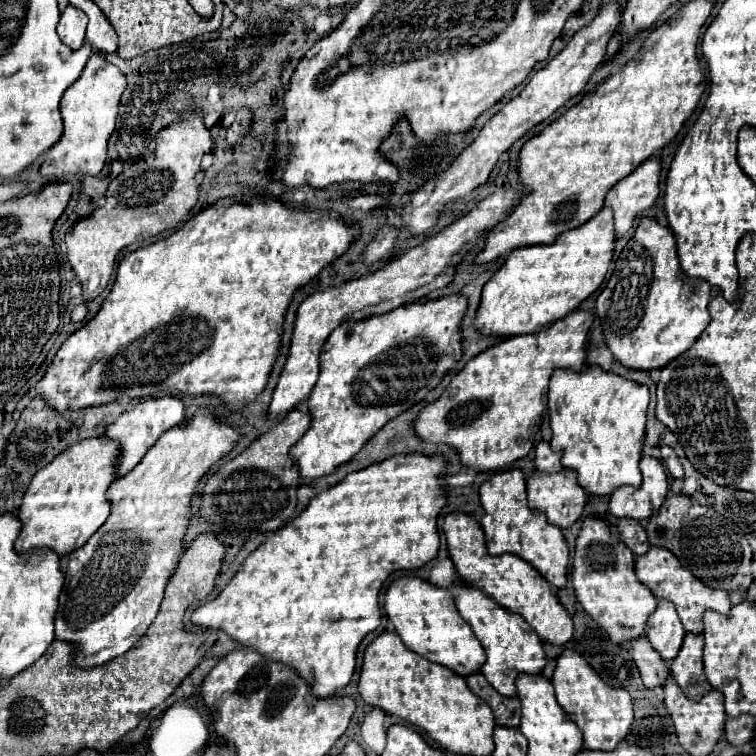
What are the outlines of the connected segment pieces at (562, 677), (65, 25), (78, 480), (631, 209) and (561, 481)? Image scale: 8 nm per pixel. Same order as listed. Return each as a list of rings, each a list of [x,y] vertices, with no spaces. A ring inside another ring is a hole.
[[[571,649],[563,651],[563,655],[557,659],[553,687],[559,705],[581,729],[585,737],[585,749],[613,751],[617,743],[627,737],[633,723],[633,703],[629,693],[625,689],[611,689],[579,653]]]
[[[67,5],[67,9],[61,13],[57,33],[67,47],[79,49],[85,43],[85,27],[87,27],[87,15],[81,9]]]
[[[93,437],[81,443],[73,443],[61,455],[57,455],[49,465],[35,473],[23,503],[19,509],[19,519],[23,529],[15,541],[15,549],[25,553],[33,547],[49,547],[59,555],[67,555],[77,547],[83,547],[93,531],[105,523],[109,517],[109,501],[105,491],[115,479],[115,467],[119,463],[121,443],[113,439]]]
[[[653,155],[609,191],[605,205],[613,207],[615,211],[617,237],[623,237],[631,229],[633,219],[639,217],[643,211],[651,209],[653,203],[657,201],[659,173],[661,173],[661,157]]]
[[[571,469],[551,475],[535,471],[527,481],[527,499],[531,511],[541,511],[549,523],[561,529],[575,525],[587,505],[587,493]]]

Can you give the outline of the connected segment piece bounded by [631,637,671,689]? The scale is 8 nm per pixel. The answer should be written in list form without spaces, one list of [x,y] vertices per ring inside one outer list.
[[[645,637],[631,641],[631,647],[633,647],[633,659],[639,667],[639,673],[641,673],[645,687],[647,689],[663,687],[667,677],[671,675],[669,665],[657,655],[657,651],[653,651],[651,643]]]

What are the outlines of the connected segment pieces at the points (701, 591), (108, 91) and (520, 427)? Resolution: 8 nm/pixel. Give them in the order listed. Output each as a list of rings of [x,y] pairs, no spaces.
[[[651,547],[645,555],[637,557],[635,559],[635,573],[637,573],[637,579],[645,587],[649,587],[655,597],[667,599],[675,605],[675,609],[681,617],[681,623],[683,623],[685,631],[689,631],[689,633],[697,633],[697,635],[703,633],[701,617],[707,609],[713,609],[717,613],[727,613],[731,609],[731,601],[725,591],[709,589],[707,585],[703,585],[693,573],[689,573],[687,569],[681,567],[679,559],[671,551],[667,551],[663,547]]]
[[[93,53],[89,57],[81,77],[61,97],[63,135],[45,153],[45,161],[41,165],[43,177],[55,177],[67,173],[97,175],[103,169],[107,161],[107,141],[115,131],[119,101],[125,87],[127,87],[125,75],[113,63],[105,61],[101,53]]]
[[[577,309],[547,329],[503,339],[479,353],[453,377],[443,397],[419,413],[415,421],[417,435],[425,441],[457,447],[461,463],[475,471],[497,469],[523,459],[533,447],[535,425],[539,431],[547,409],[547,387],[553,371],[557,367],[571,371],[585,367],[591,323],[593,313]]]

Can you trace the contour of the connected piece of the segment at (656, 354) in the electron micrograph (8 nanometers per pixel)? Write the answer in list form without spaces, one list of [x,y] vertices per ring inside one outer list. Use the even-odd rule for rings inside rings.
[[[643,217],[633,239],[621,251],[619,259],[615,261],[615,271],[595,301],[595,311],[601,317],[605,343],[611,349],[613,357],[627,369],[651,371],[663,369],[669,361],[685,353],[705,331],[709,325],[709,311],[707,305],[711,301],[711,293],[699,289],[699,297],[695,297],[693,279],[683,273],[677,259],[675,237],[669,227],[661,227],[655,219]]]

